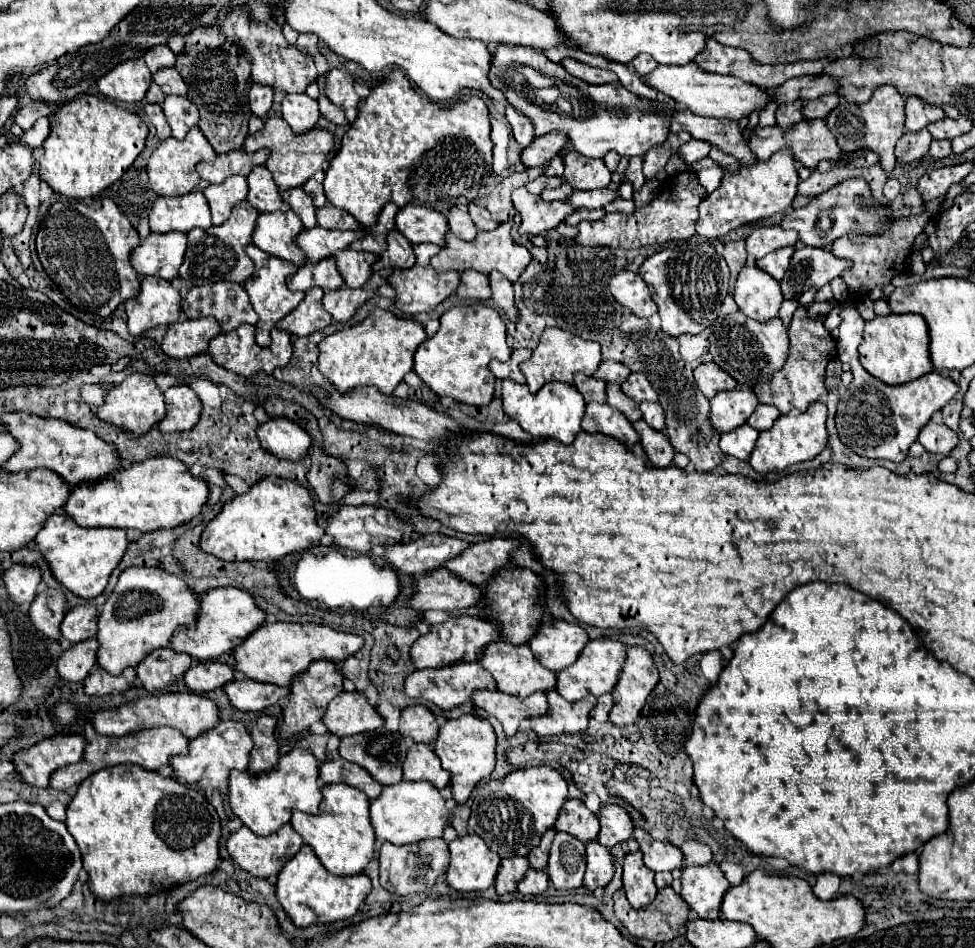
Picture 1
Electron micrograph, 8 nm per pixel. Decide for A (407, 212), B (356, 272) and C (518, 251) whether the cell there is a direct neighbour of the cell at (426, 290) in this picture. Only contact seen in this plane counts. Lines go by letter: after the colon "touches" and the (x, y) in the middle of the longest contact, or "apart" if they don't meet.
A: touches (427, 242)
B: apart
C: touches (439, 271)

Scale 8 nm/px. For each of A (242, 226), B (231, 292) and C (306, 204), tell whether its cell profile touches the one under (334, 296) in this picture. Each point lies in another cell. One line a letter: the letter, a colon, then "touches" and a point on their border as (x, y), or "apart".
A: apart
B: apart
C: apart

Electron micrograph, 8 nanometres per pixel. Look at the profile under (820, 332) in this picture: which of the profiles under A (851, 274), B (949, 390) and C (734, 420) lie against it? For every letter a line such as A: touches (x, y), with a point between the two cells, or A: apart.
A: apart
B: touches (836, 349)
C: touches (755, 395)

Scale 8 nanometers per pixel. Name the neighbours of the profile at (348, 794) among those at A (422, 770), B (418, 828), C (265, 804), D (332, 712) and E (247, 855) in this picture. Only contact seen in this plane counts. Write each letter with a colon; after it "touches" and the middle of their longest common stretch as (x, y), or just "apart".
A: apart
B: touches (370, 823)
C: touches (306, 812)
D: apart
E: touches (296, 832)

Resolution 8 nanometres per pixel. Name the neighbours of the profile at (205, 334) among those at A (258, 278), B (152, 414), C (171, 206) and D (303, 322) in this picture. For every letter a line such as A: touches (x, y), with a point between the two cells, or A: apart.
A: apart
B: apart
C: apart
D: apart

